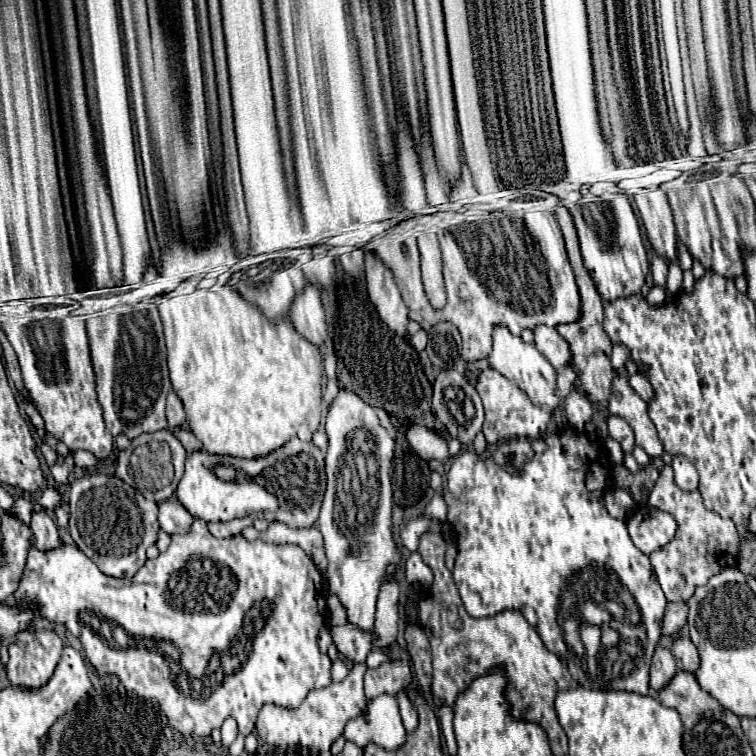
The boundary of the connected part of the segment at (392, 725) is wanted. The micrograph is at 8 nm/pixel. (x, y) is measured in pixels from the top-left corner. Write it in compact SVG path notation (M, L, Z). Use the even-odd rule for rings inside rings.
M383 694L371 700L361 716L347 722L343 736L359 748L369 742L387 750L399 748L405 742L405 732L396 698Z

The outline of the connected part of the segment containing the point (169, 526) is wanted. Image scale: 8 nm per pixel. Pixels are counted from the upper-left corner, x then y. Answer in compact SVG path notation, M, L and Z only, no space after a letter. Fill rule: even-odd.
M165 500L159 504L159 528L167 534L183 534L189 530L193 516L177 502Z

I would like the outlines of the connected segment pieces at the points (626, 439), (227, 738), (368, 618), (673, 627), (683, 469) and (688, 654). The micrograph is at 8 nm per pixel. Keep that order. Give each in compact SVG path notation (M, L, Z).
M609 416L609 436L615 438L625 452L631 452L635 446L633 430L621 416Z
M227 718L221 726L221 742L223 746L229 746L233 744L235 738L237 738L237 722L233 718Z
M339 390L329 406L325 432L329 448L325 454L327 492L317 520L325 540L329 566L323 572L329 594L335 594L347 610L347 620L363 632L373 632L375 604L383 578L395 576L401 552L391 532L391 482L389 468L395 439L381 424L375 410L353 390Z
M677 602L677 604L667 604L665 618L663 618L663 634L677 634L683 626L687 624L687 604Z
M675 456L673 458L673 472L675 472L675 484L681 490L697 490L699 474L697 474L695 466L687 458Z
M679 636L675 638L671 652L677 660L677 668L685 670L685 672L695 672L699 668L699 654L697 648L693 646L693 642L689 640L689 636Z

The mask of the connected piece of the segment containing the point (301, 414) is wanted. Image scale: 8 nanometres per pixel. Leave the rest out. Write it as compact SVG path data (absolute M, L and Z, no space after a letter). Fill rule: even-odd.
M223 286L221 290L213 292L213 290L195 290L193 294L187 296L175 296L169 298L165 302L159 304L159 314L163 320L163 330L165 330L165 344L167 344L167 364L169 364L169 372L171 372L171 384L173 390L177 392L177 396L181 398L181 402L185 404L185 412L187 412L187 422L191 432L201 440L203 448L211 454L225 454L225 456L235 456L235 458L261 458L267 456L269 452L285 446L293 436L301 438L303 442L309 442L313 432L319 428L319 420L321 420L321 378L323 378L323 362L321 362L321 354L319 348L315 344L311 344L309 340L305 340L303 336L299 338L299 334L295 332L295 328L291 324L281 324L281 332L277 332L277 326L261 314L261 310L257 306L251 306L247 300L243 300L239 296L237 290Z

